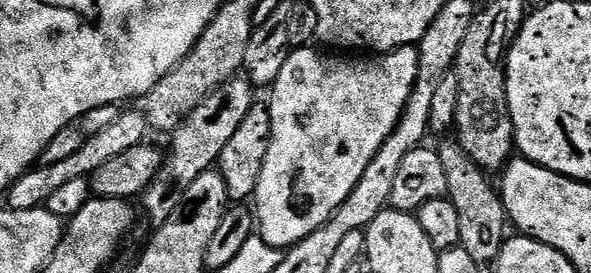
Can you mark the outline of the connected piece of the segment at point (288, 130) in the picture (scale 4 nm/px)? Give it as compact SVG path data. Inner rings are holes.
M302 45L297 49L291 50L288 61L284 69L280 69L280 77L272 84L274 100L268 103L270 116L272 117L272 133L270 134L270 148L268 157L264 161L264 173L258 182L258 188L252 196L253 206L256 208L256 227L268 245L279 249L289 249L294 244L304 241L312 233L319 231L336 212L346 204L346 199L356 189L358 182L364 177L371 161L376 157L378 150L386 144L386 139L398 127L402 120L402 114L406 112L410 98L414 93L414 86L418 81L418 49L417 46L400 47L397 51L389 53L378 53L373 57L354 57L349 63L346 59L337 59L337 54L321 55L310 45Z

